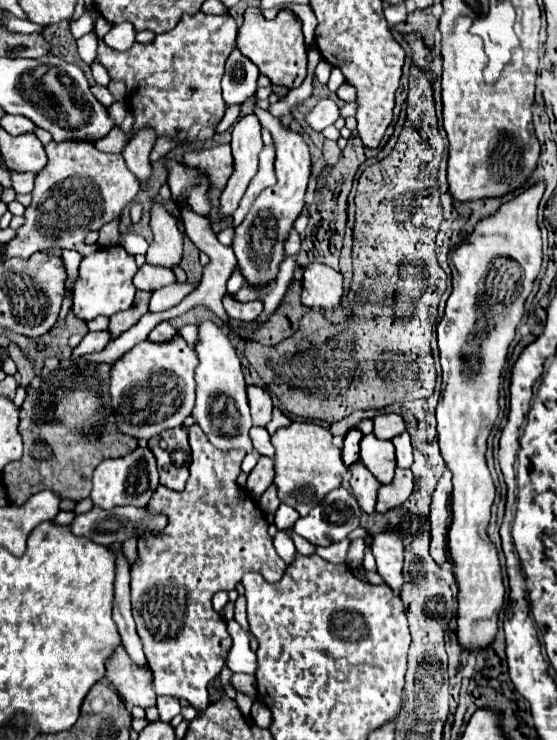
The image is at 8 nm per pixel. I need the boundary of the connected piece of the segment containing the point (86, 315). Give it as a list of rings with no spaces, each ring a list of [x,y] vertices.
[[[121,244],[103,246],[95,254],[83,258],[79,268],[79,280],[73,290],[73,312],[83,320],[93,320],[95,316],[111,316],[115,312],[127,310],[133,304],[137,288],[133,286],[133,276],[137,272],[135,256],[129,254]]]

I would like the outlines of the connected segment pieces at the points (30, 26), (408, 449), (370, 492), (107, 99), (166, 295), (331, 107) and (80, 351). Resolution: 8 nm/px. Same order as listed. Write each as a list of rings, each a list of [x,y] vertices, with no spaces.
[[[5,12],[3,22],[5,22],[5,26],[7,26],[9,30],[13,30],[13,32],[43,32],[43,30],[45,30],[45,26],[33,24],[33,22],[29,22],[29,20],[21,20],[21,18],[17,18],[17,16],[9,14],[9,12]]]
[[[401,434],[401,436],[395,436],[391,440],[395,444],[395,450],[397,450],[397,466],[399,468],[411,468],[413,464],[413,446],[411,446],[411,440],[409,440],[409,434]]]
[[[359,460],[353,464],[353,468],[349,468],[349,472],[351,472],[349,480],[351,492],[359,500],[359,506],[363,508],[363,512],[375,512],[377,488],[381,486],[381,482]]]
[[[93,86],[91,92],[93,92],[93,96],[95,96],[101,104],[105,104],[105,106],[111,106],[111,104],[115,102],[115,98],[111,96],[111,92],[109,92],[105,86]]]
[[[175,282],[175,284],[155,290],[149,300],[149,312],[163,312],[163,310],[177,306],[195,288],[197,288],[197,284],[191,284],[191,282],[183,282],[183,284]]]
[[[323,98],[319,100],[319,104],[309,112],[307,122],[313,130],[323,130],[327,126],[331,126],[335,120],[339,118],[339,106],[331,100],[331,98]]]
[[[103,330],[103,332],[89,332],[81,344],[77,348],[73,348],[73,356],[83,356],[83,354],[91,354],[91,352],[99,352],[107,346],[107,342],[111,340],[111,332]]]

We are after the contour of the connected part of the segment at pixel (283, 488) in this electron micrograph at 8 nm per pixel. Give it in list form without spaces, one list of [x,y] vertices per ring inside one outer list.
[[[293,422],[289,428],[281,428],[271,438],[275,446],[275,486],[279,500],[295,508],[301,516],[307,516],[321,500],[341,486],[347,472],[341,460],[341,448],[333,444],[333,436],[327,428],[313,422]]]

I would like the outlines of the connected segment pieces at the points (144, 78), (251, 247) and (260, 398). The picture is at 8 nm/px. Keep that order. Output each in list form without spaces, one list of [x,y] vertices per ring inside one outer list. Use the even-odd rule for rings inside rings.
[[[185,14],[181,22],[159,36],[151,44],[135,42],[129,50],[119,52],[103,40],[97,48],[97,60],[107,68],[111,80],[121,80],[127,86],[127,106],[133,114],[133,130],[127,134],[113,128],[109,136],[95,142],[101,152],[121,154],[129,140],[141,128],[153,128],[157,136],[167,136],[179,144],[205,142],[215,134],[217,124],[225,114],[221,96],[221,78],[225,60],[235,46],[237,24],[229,14]]]
[[[253,94],[253,112],[259,118],[261,126],[267,128],[273,136],[273,144],[275,144],[275,174],[277,174],[277,182],[271,188],[265,188],[259,198],[253,202],[249,214],[245,216],[245,220],[239,224],[239,228],[235,230],[235,238],[233,238],[233,250],[235,256],[239,260],[239,268],[241,274],[245,276],[247,284],[269,284],[275,280],[277,268],[285,258],[283,252],[283,242],[293,226],[293,222],[297,220],[305,200],[305,190],[307,190],[307,182],[309,182],[309,174],[311,174],[311,154],[309,154],[309,146],[305,142],[305,138],[291,130],[285,128],[281,124],[281,120],[277,116],[273,116],[269,110],[263,110],[257,106],[257,96]]]
[[[249,386],[247,388],[247,396],[249,396],[249,406],[251,406],[251,416],[253,416],[253,424],[255,426],[265,426],[271,420],[271,410],[273,410],[273,402],[271,402],[271,394],[263,388],[257,386]]]

